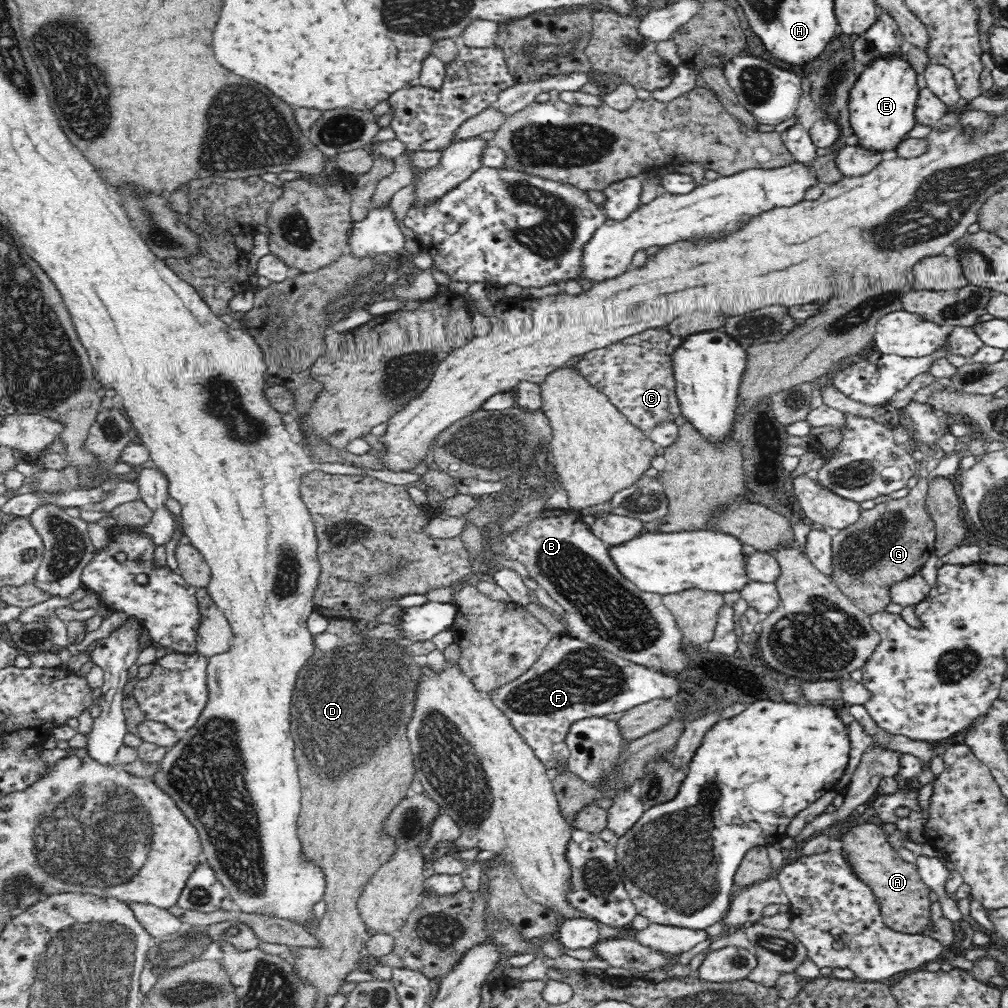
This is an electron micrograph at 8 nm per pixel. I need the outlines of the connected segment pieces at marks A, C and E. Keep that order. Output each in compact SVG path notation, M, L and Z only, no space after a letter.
M874 823L857 825L842 836L842 849L854 867L854 873L872 887L878 901L885 925L896 933L925 936L928 930L936 933L936 925L930 918L932 900L928 897L931 889L922 881L918 864L906 862L888 842L888 835L882 826Z
M667 327L648 328L644 332L621 338L611 345L589 350L574 366L575 372L585 378L589 386L602 393L641 432L649 434L664 422L674 422L680 418L680 405L675 393L675 378L672 358L686 338L672 334Z
M904 56L880 58L864 68L849 92L847 104L849 125L860 148L875 154L894 152L908 138L908 132L917 125L915 112L920 88L916 77L916 71Z

